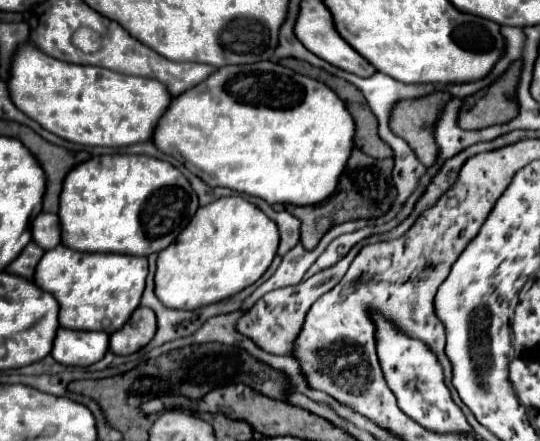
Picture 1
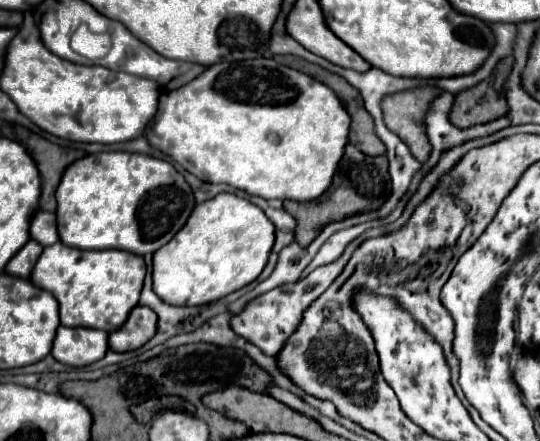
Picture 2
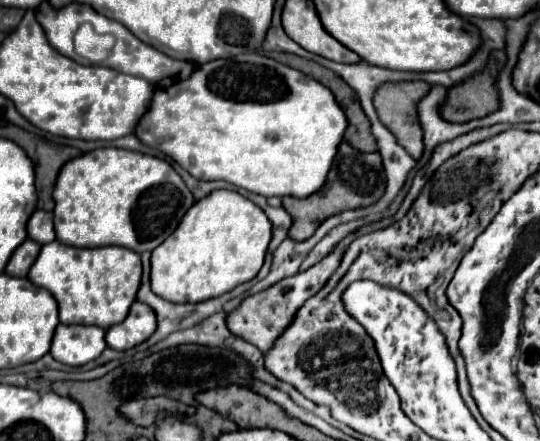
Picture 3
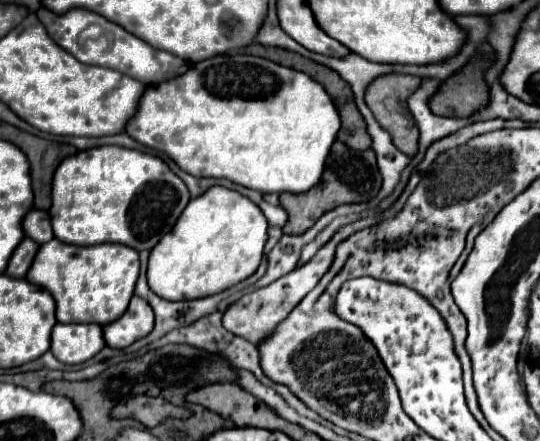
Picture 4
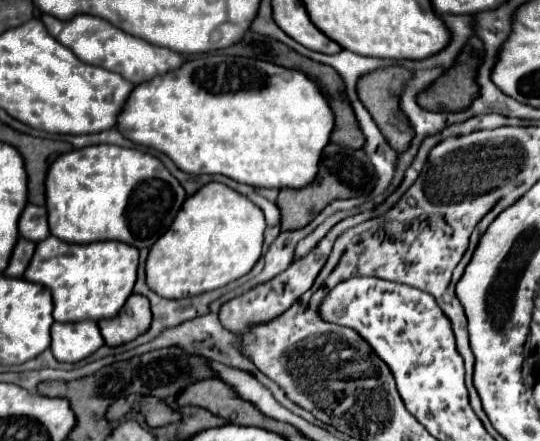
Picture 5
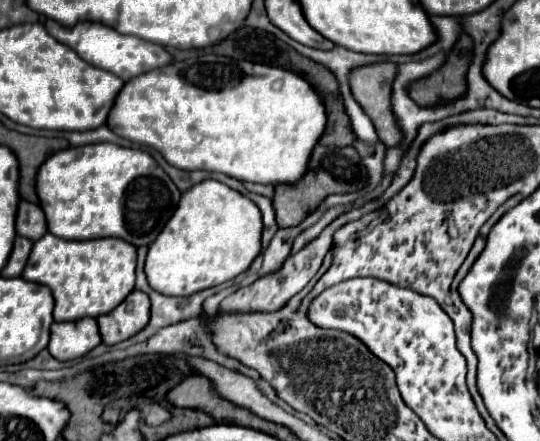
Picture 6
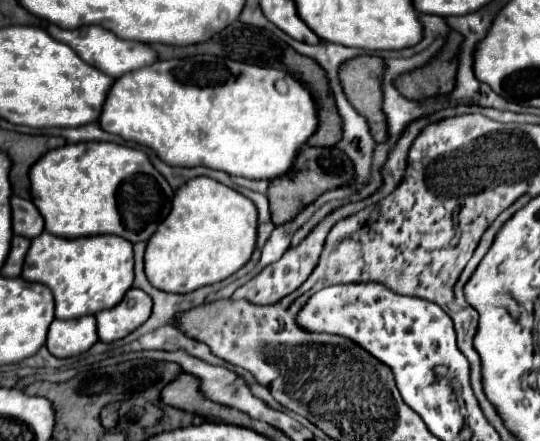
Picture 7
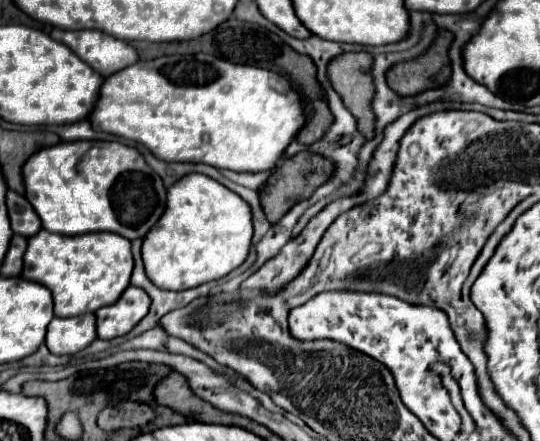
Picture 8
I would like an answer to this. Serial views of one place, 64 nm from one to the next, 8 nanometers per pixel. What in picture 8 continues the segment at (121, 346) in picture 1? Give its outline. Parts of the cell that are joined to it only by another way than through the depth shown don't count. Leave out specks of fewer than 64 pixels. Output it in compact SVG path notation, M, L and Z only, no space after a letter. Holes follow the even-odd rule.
M128 286L120 300L96 312L98 338L112 340L128 334L150 310L150 296L136 286Z

